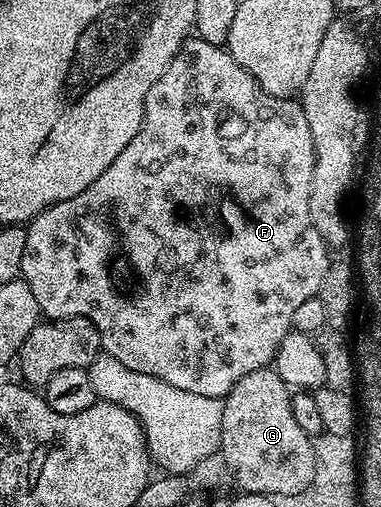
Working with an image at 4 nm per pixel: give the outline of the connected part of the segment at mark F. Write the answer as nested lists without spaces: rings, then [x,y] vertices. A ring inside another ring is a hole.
[[[188,37],[181,45],[177,57],[173,57],[173,61],[169,61],[169,69],[165,69],[165,73],[161,73],[161,78],[149,89],[149,93],[143,102],[143,124],[139,126],[137,137],[133,137],[133,141],[129,141],[129,145],[125,145],[125,149],[121,149],[121,153],[117,153],[117,161],[113,161],[113,165],[109,165],[109,169],[105,169],[105,173],[101,173],[101,177],[97,177],[97,181],[93,181],[93,185],[89,185],[89,189],[77,193],[77,197],[73,197],[69,201],[61,201],[60,203],[54,203],[52,207],[46,207],[37,218],[26,224],[27,236],[25,237],[25,257],[21,257],[21,277],[29,285],[29,289],[33,289],[33,297],[37,297],[40,316],[46,317],[48,320],[72,319],[73,317],[88,319],[99,330],[100,348],[106,354],[117,357],[117,361],[121,361],[121,365],[125,365],[125,369],[137,373],[149,373],[169,385],[177,385],[177,389],[185,389],[185,393],[201,393],[201,397],[223,399],[231,392],[233,385],[237,385],[237,381],[241,381],[241,377],[246,377],[247,374],[253,373],[257,369],[271,367],[274,364],[275,354],[281,345],[281,341],[285,341],[285,337],[293,329],[291,322],[293,321],[293,313],[297,310],[297,305],[302,304],[309,298],[318,296],[322,289],[322,282],[325,279],[325,273],[331,263],[332,256],[327,255],[329,245],[321,237],[321,233],[317,233],[317,225],[313,225],[313,217],[309,213],[309,189],[313,185],[314,164],[313,133],[309,133],[309,121],[305,121],[302,106],[294,98],[282,99],[265,93],[265,89],[261,89],[261,85],[257,85],[253,76],[245,69],[241,69],[241,65],[237,65],[237,61],[233,61],[233,57],[227,51],[226,46],[209,45],[209,41],[204,39]],[[111,223],[115,226],[116,233],[119,234],[119,243],[123,246],[123,251],[127,254],[127,259],[131,262],[131,267],[135,270],[140,285],[143,286],[143,292],[136,299],[122,299],[115,292],[114,285],[111,284],[111,250],[115,247],[115,231],[111,228]]]

